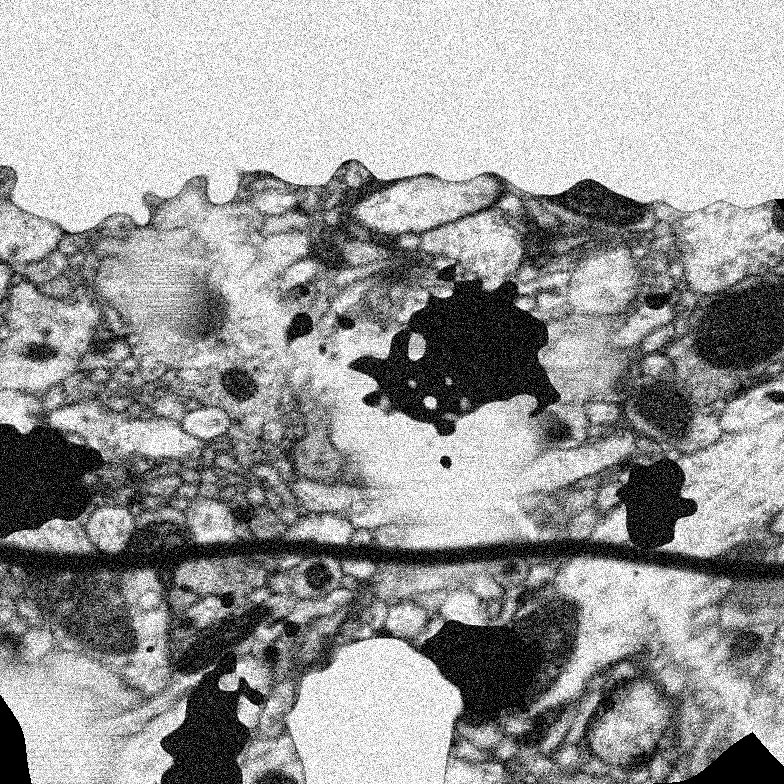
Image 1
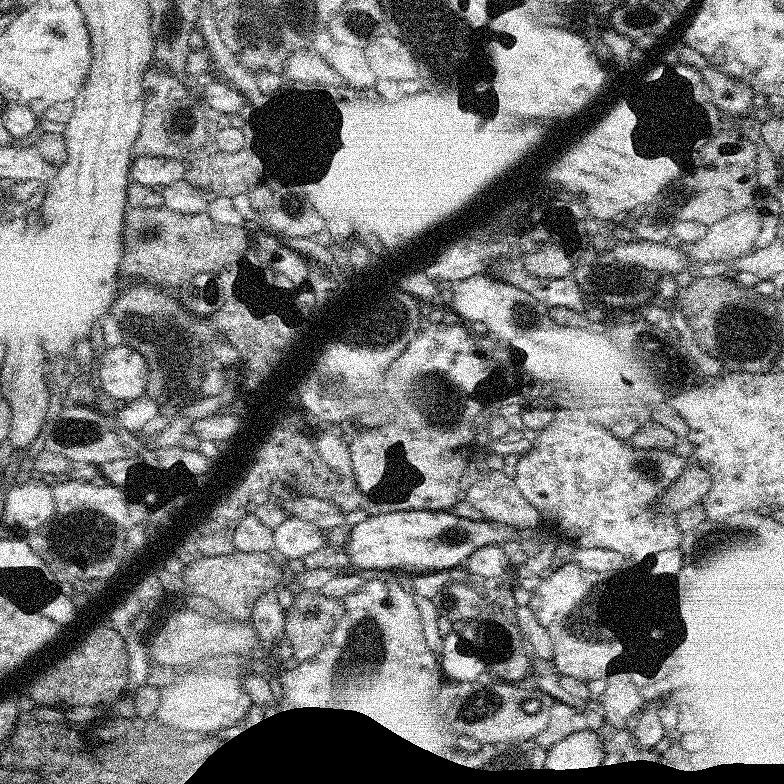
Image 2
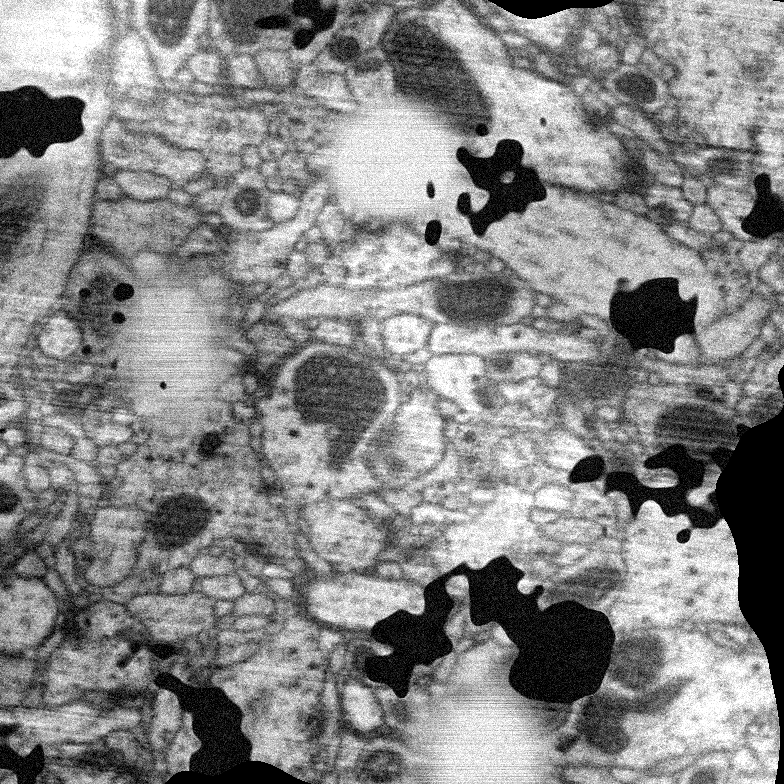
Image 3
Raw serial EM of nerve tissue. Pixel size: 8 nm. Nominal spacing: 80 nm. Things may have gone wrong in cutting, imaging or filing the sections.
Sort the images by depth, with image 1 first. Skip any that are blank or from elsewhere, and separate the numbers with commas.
1, 3, 2

